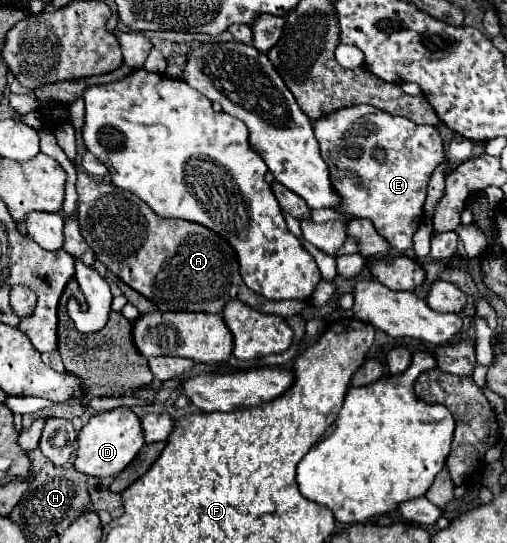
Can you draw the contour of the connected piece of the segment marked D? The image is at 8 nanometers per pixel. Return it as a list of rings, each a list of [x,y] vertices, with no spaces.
[[[113,408],[105,412],[97,412],[89,418],[89,422],[79,430],[77,438],[77,460],[75,470],[91,476],[117,476],[143,448],[143,428],[141,420],[135,416],[131,408]]]

